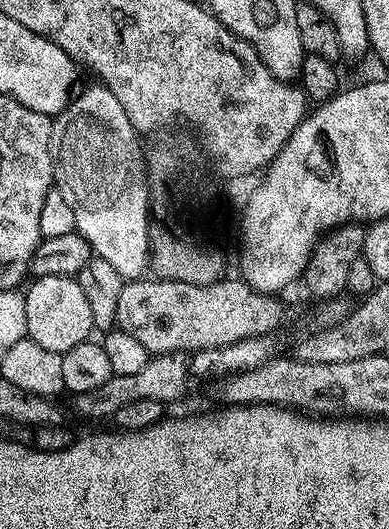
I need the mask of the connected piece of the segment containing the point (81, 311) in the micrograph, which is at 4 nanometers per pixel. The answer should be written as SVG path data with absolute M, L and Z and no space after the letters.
M37 276L30 288L25 288L26 333L36 345L53 351L67 351L87 342L94 331L92 309L74 277Z

